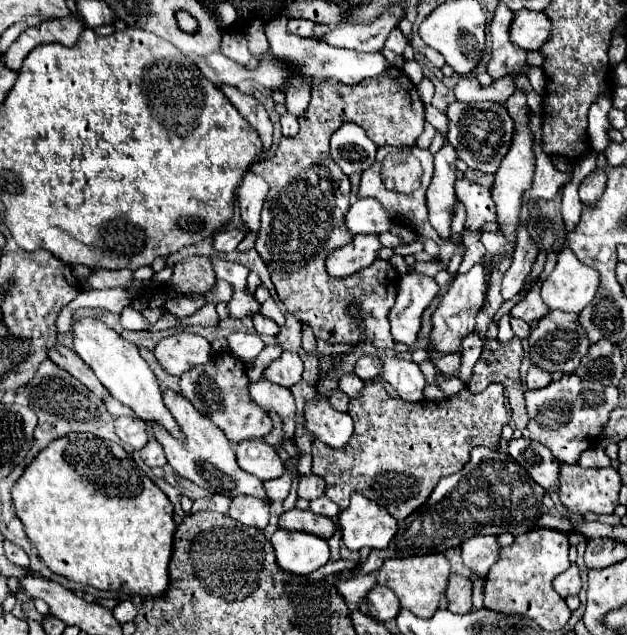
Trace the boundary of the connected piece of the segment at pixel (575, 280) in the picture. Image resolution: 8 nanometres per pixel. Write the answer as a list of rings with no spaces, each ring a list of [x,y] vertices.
[[[566,245],[559,252],[557,266],[541,286],[541,296],[551,310],[581,312],[599,290],[599,272],[585,266]]]

